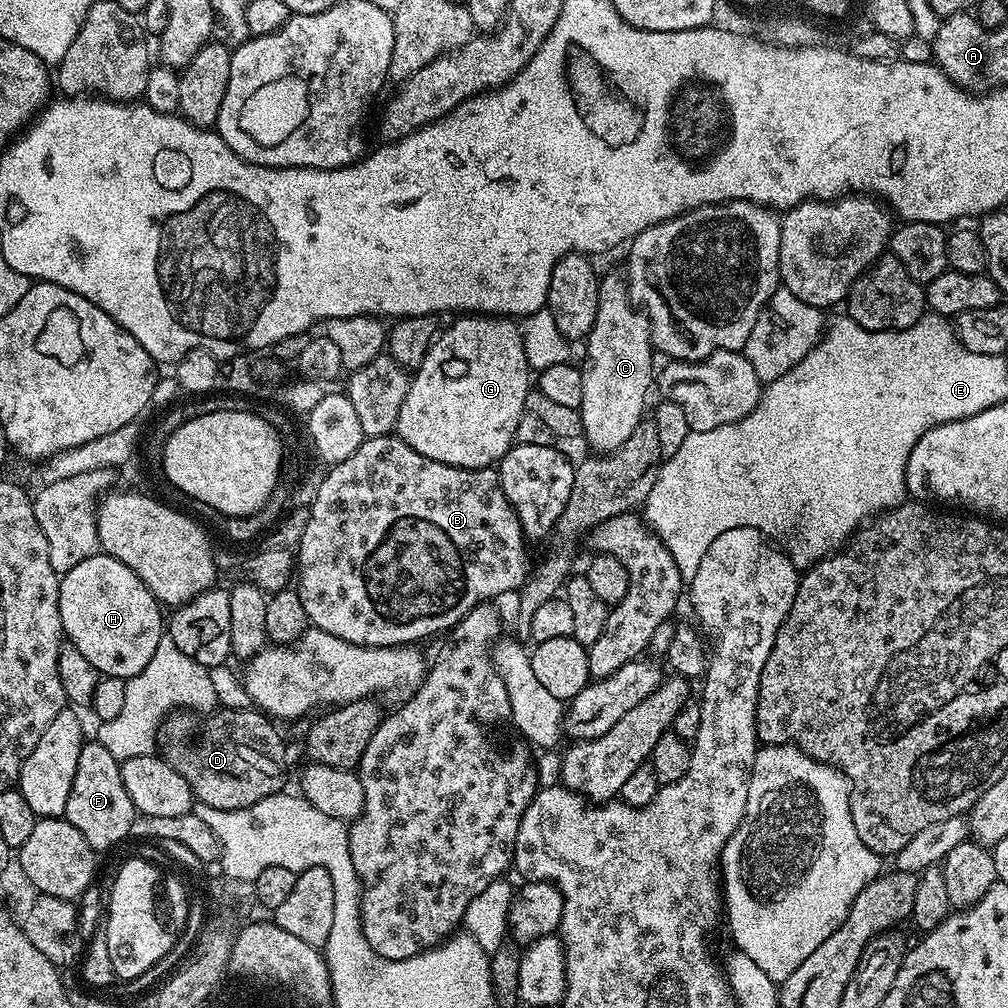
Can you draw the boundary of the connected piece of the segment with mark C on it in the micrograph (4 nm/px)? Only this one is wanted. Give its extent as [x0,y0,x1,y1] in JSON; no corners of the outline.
[580,272,654,454]

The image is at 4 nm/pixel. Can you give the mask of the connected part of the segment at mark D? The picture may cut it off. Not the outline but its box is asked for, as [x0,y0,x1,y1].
[158,707,284,810]

